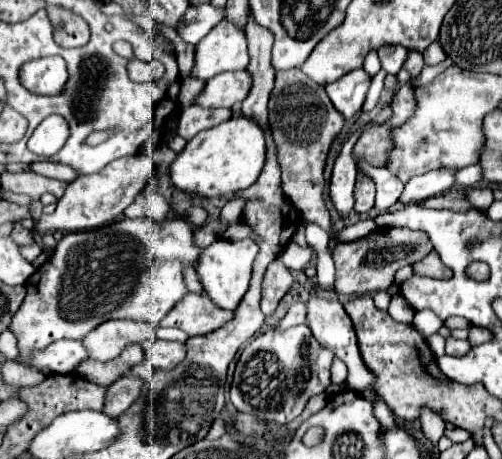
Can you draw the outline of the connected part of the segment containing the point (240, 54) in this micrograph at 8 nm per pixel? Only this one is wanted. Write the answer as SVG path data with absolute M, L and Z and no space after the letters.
M221 20L201 44L195 44L195 68L193 76L209 80L219 72L243 70L249 64L247 36L243 28L231 20Z

